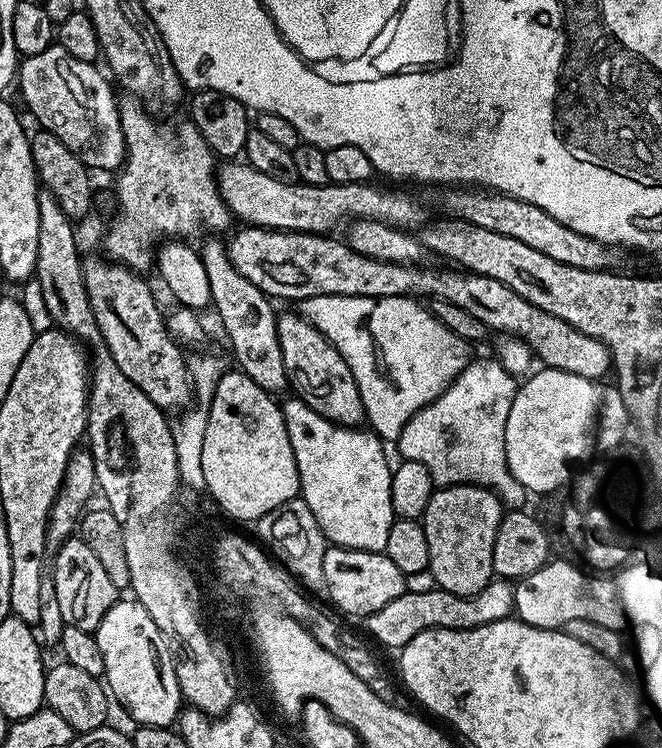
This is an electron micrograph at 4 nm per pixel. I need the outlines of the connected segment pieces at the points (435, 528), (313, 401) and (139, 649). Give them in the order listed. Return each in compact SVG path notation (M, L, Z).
M454 484L440 486L433 491L430 502L426 506L422 523L426 530L426 546L430 546L431 572L435 587L459 596L478 594L493 579L492 559L494 558L494 538L498 534L500 520L504 517L506 508L497 498L496 493L489 488L480 488L476 484Z
M292 312L276 317L284 372L288 375L291 391L296 391L293 393L298 399L306 402L310 410L322 414L322 418L342 424L346 428L363 425L366 417L362 406L362 394L358 394L358 382L354 382L350 366L346 366L342 354L338 354L334 345L305 316Z
M135 598L127 599L117 599L116 604L110 606L110 610L106 610L106 618L102 618L95 631L98 650L102 650L104 659L103 679L106 681L107 691L115 699L116 696L120 699L122 707L128 708L129 714L137 720L135 722L137 725L149 724L155 728L172 728L182 711L182 697L172 652L158 626L154 626L150 614L146 614L144 607Z

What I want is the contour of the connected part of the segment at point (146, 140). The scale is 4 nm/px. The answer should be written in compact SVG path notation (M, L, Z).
M124 94L118 103L126 154L115 177L120 209L104 236L103 251L107 259L144 274L148 267L153 267L157 242L165 238L192 238L188 236L199 232L224 234L220 232L227 233L233 227L234 217L216 189L218 157L206 146L206 138L198 134L190 118L177 124L159 124L152 120L153 113L138 97Z

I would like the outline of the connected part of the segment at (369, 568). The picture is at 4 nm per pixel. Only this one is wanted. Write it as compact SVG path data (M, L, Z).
M329 546L322 562L322 574L326 574L324 588L328 596L348 616L366 618L389 602L394 602L406 590L406 578L394 562L383 552L367 552L353 548Z

